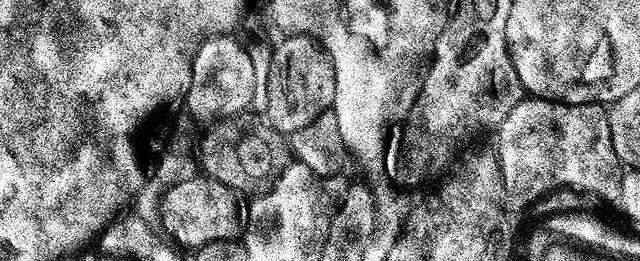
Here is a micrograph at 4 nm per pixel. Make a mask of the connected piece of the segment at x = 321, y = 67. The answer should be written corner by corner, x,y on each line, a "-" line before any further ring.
294,34
273,46
266,90
265,122
278,133
292,135
320,114
327,112
335,97
335,75
329,59
313,38

